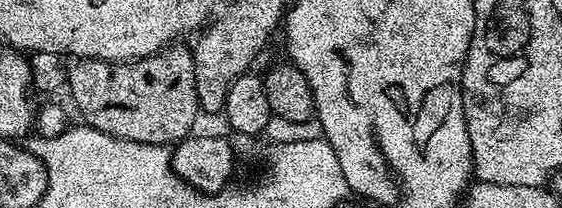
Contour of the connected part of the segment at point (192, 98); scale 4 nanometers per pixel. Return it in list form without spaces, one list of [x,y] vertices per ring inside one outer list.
[[[176,43],[171,47],[165,47],[160,52],[149,55],[149,57],[141,57],[140,60],[129,61],[103,61],[102,59],[94,59],[93,57],[82,57],[73,60],[67,66],[66,89],[72,92],[72,101],[76,104],[76,109],[81,113],[83,124],[94,127],[98,131],[102,131],[106,135],[114,135],[118,139],[126,139],[127,141],[137,141],[138,143],[150,143],[151,145],[171,146],[173,143],[179,143],[193,132],[192,129],[196,125],[196,116],[201,116],[198,94],[195,91],[194,81],[194,63],[192,62],[193,50],[186,47],[183,49],[182,44]]]

